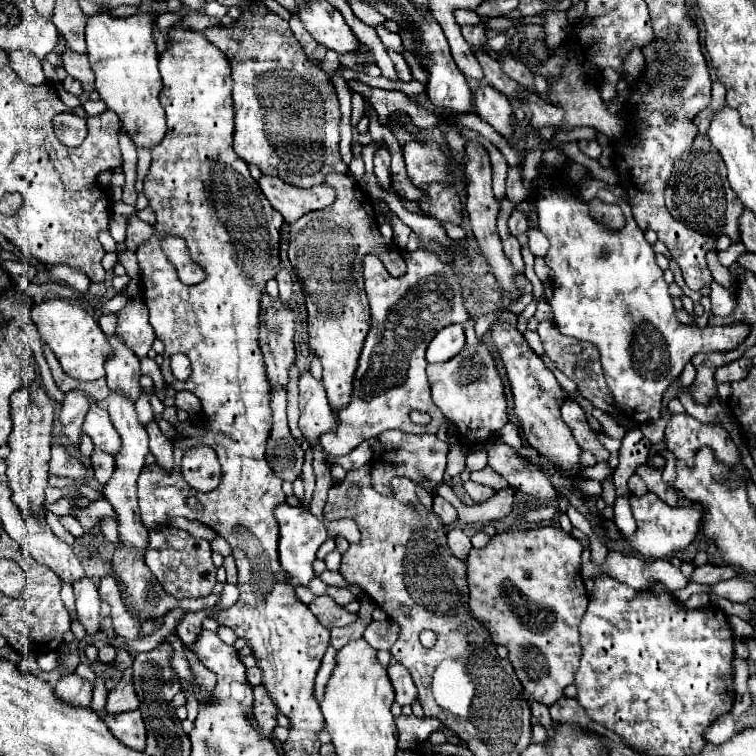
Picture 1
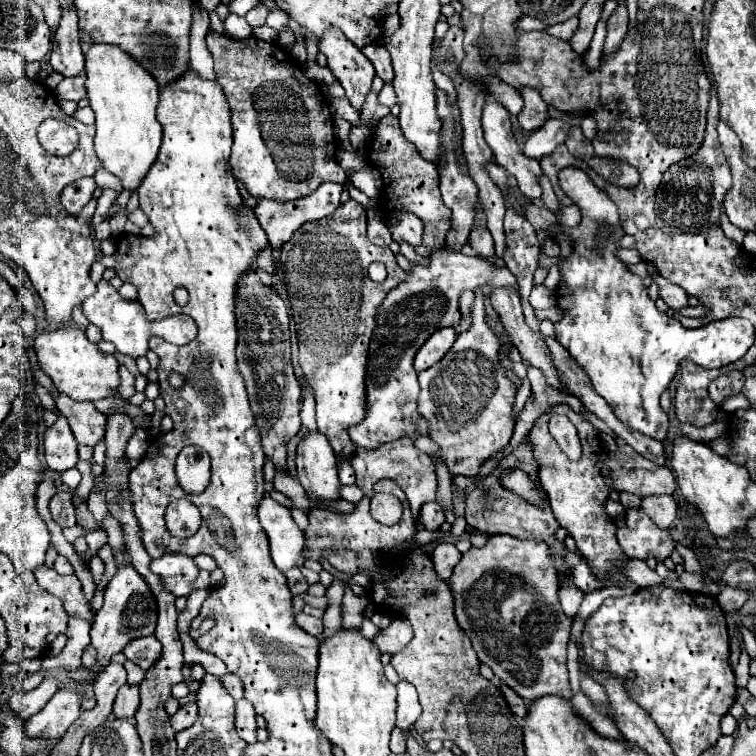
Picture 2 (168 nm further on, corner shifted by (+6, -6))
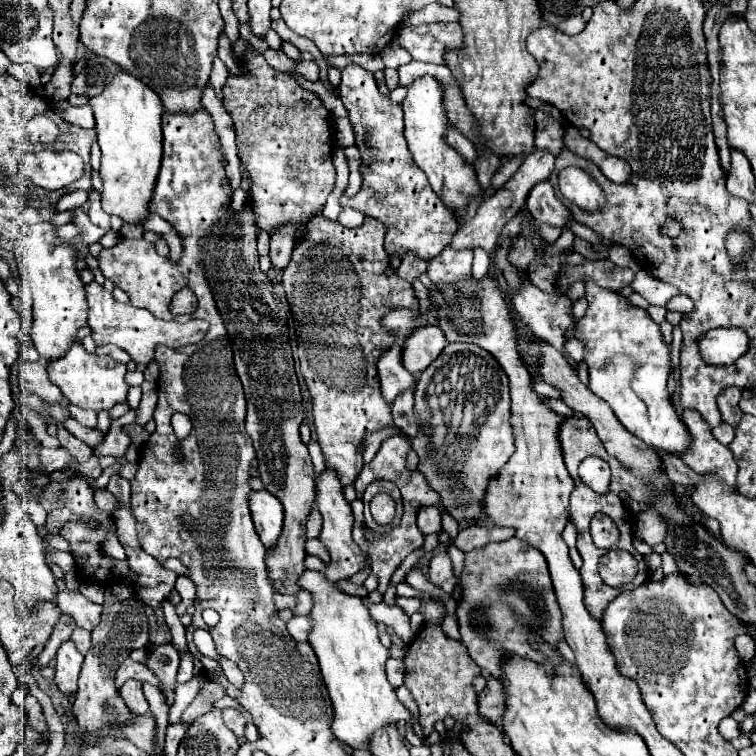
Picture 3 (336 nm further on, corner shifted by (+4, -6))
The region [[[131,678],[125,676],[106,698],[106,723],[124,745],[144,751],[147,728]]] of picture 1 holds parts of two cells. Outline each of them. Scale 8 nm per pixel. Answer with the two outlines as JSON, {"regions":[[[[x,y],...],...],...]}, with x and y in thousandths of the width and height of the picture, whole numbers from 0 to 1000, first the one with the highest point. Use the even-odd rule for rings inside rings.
{"regions":[[[[165,894],[151,911],[143,914],[140,923],[140,944],[164,943],[184,939],[185,927],[181,922],[173,897]]],[[[185,939],[140,944],[140,956],[149,972],[164,985],[190,993],[194,963]]]]}

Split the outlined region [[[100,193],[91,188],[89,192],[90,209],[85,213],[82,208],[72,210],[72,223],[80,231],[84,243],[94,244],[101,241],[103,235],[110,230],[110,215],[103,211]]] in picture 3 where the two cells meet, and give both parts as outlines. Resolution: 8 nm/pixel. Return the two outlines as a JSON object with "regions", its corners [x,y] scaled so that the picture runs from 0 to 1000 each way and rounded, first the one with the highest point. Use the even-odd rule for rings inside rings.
{"regions":[[[[120,249],[118,254],[119,276],[116,279],[118,291],[130,300],[134,300],[138,306],[146,304],[146,284],[136,279],[134,267],[132,267],[132,255]]],[[[99,275],[95,280],[98,283],[95,295],[101,298],[102,303],[106,306],[111,321],[124,323],[134,319],[140,306],[135,304],[130,298],[123,296],[120,291],[118,291],[116,282],[112,282],[108,275]]]]}

